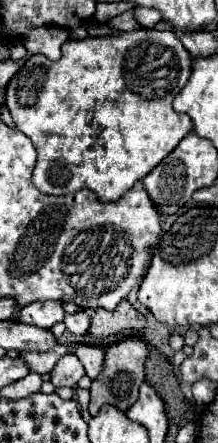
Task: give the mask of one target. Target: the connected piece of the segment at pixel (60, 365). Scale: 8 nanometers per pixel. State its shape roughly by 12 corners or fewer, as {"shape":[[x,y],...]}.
{"shape":[[74,353],[56,363],[54,387],[76,387],[84,365]]}

